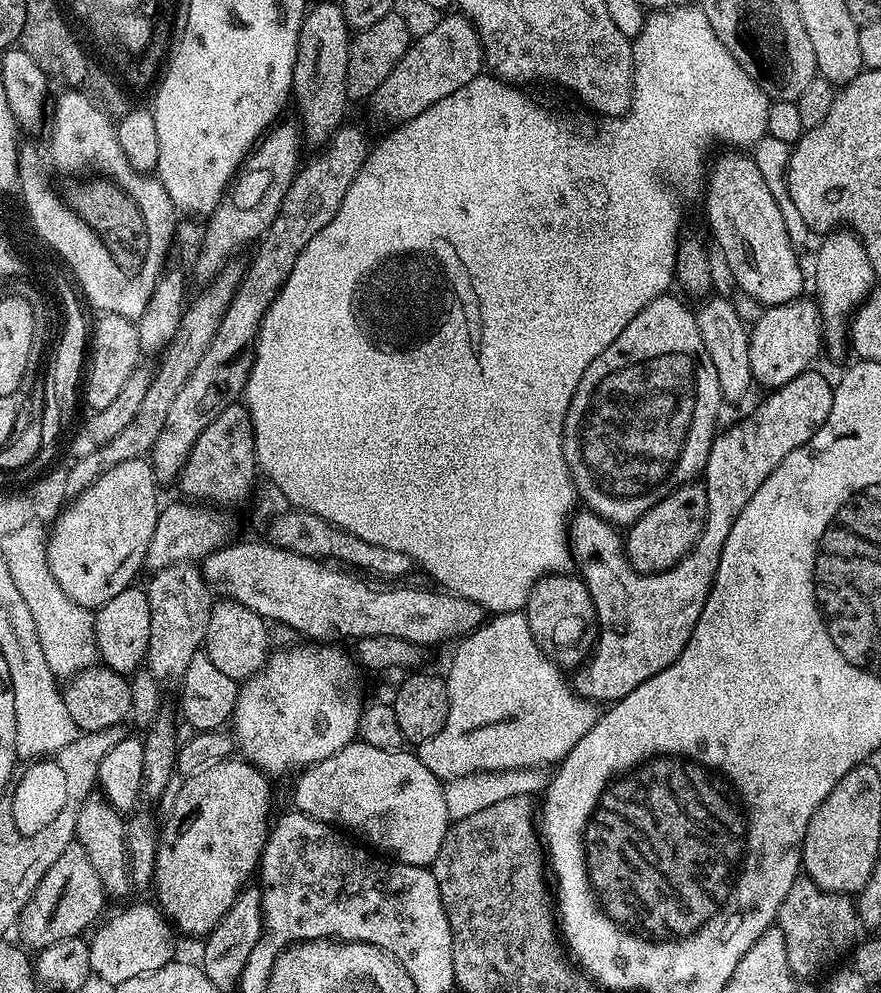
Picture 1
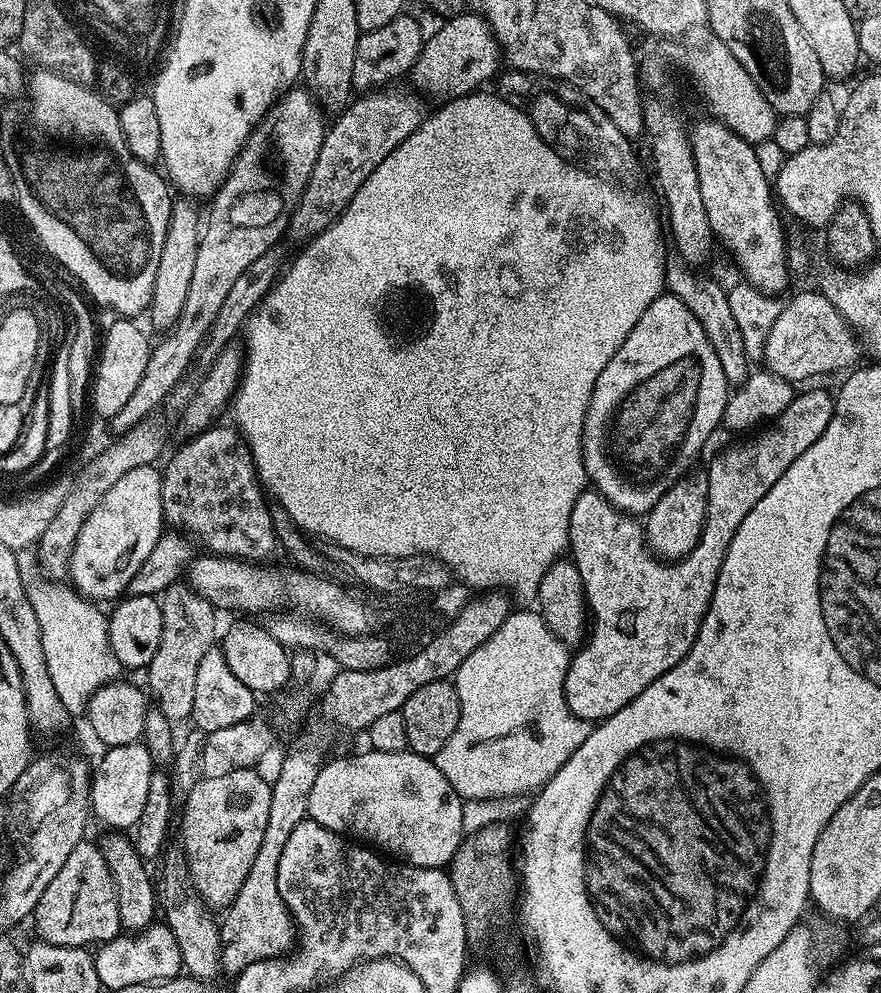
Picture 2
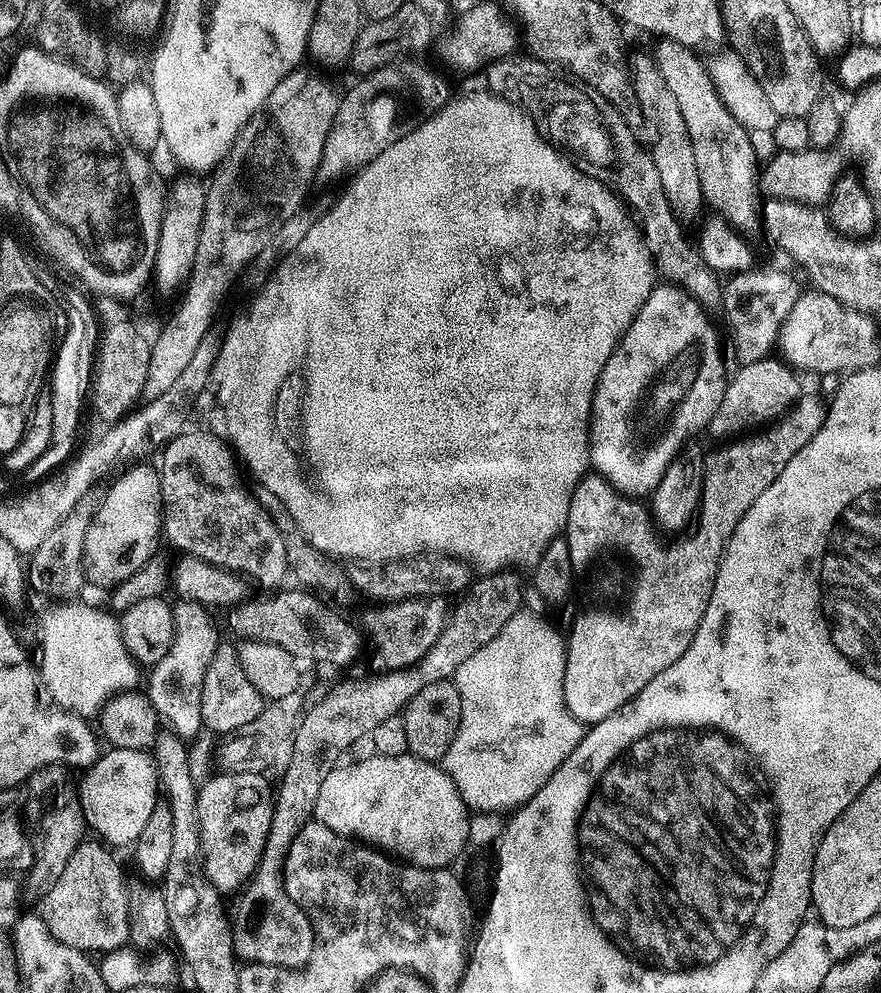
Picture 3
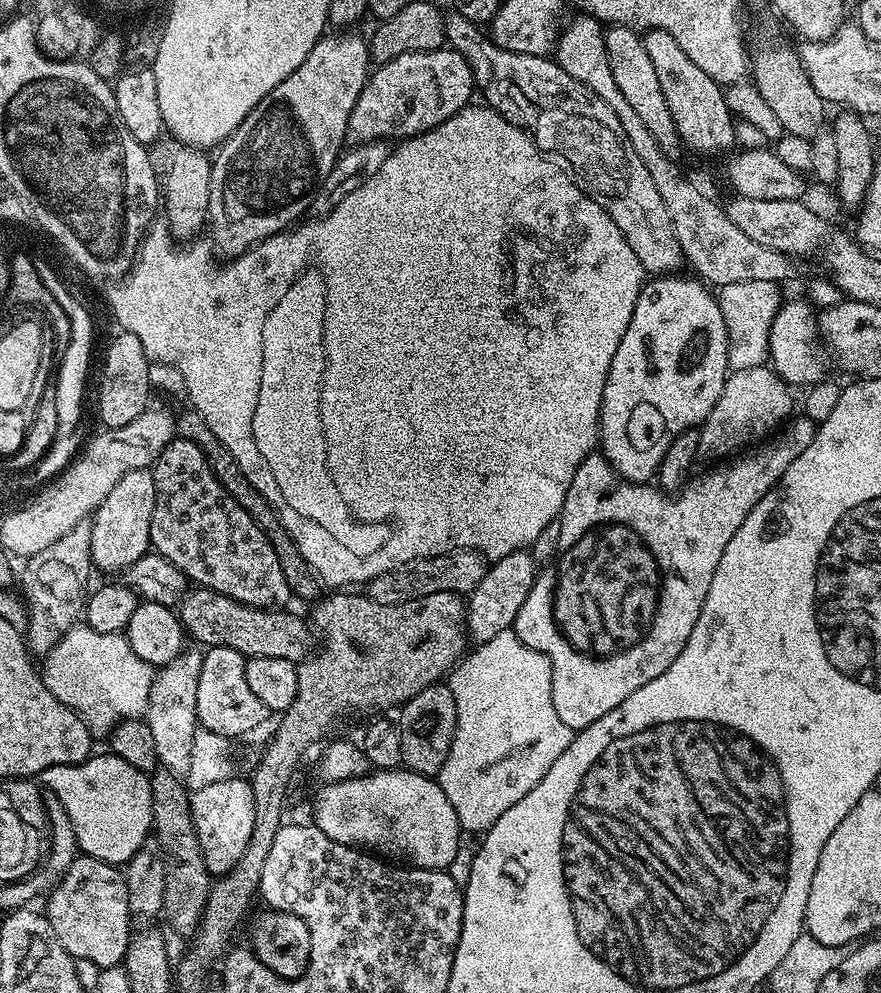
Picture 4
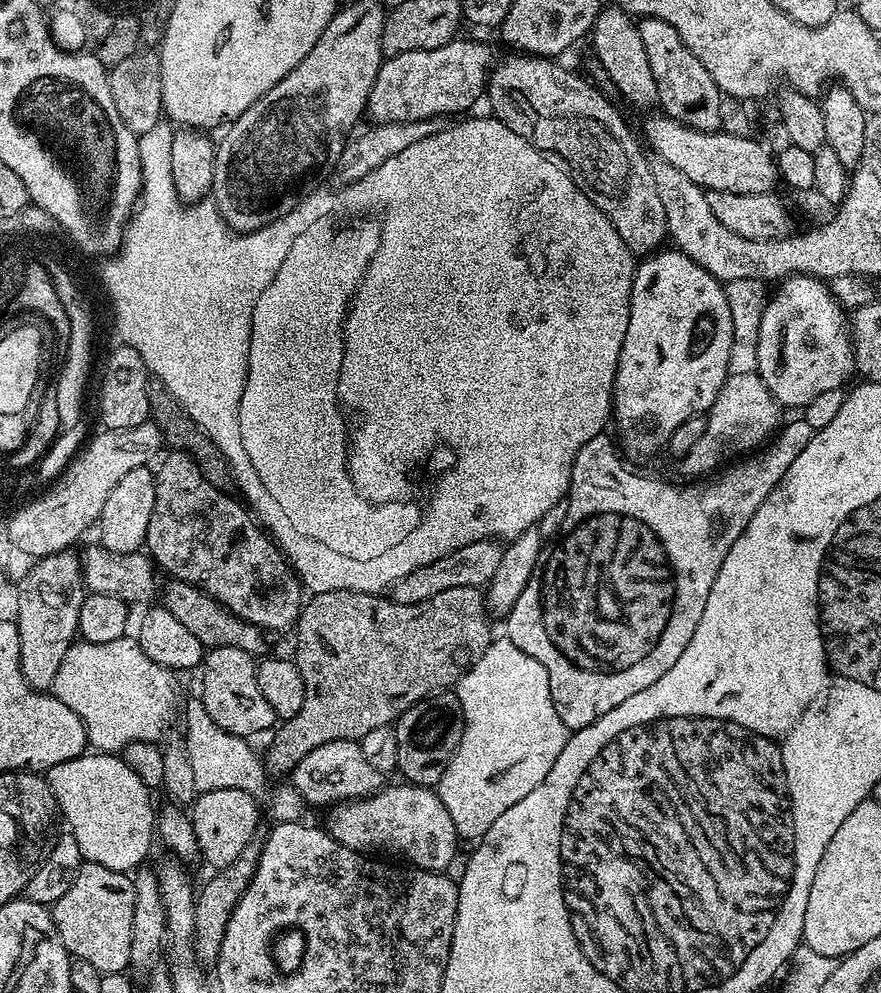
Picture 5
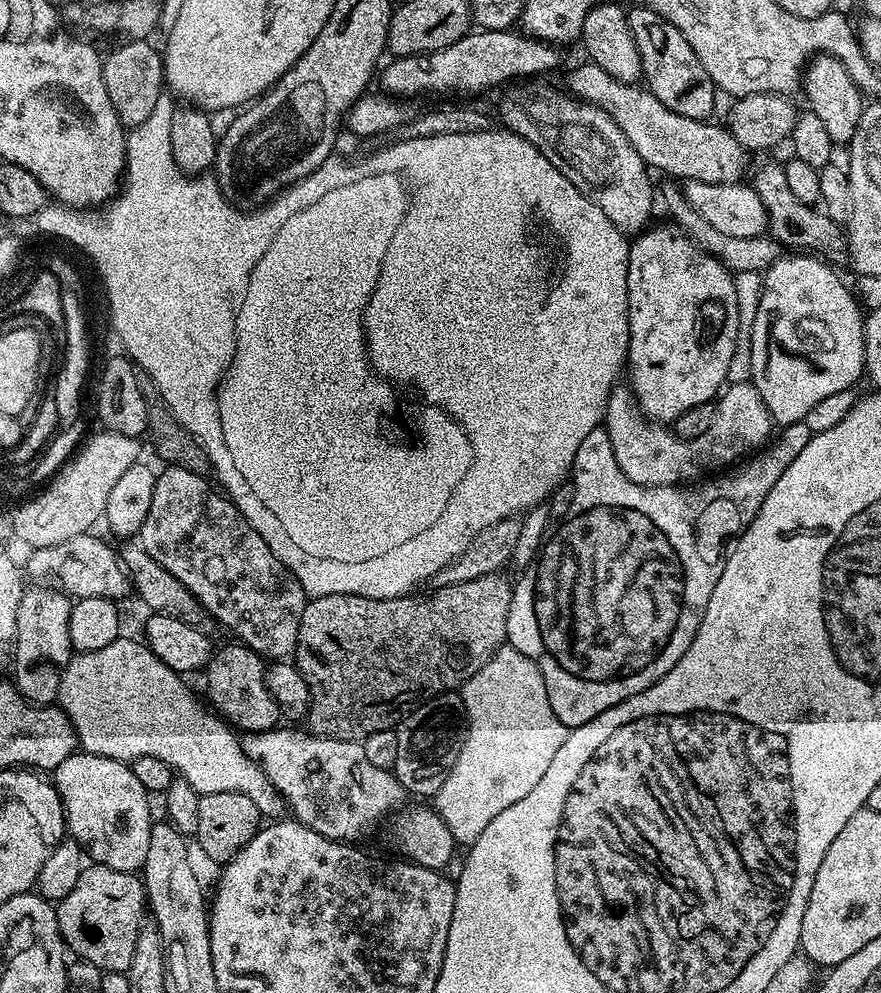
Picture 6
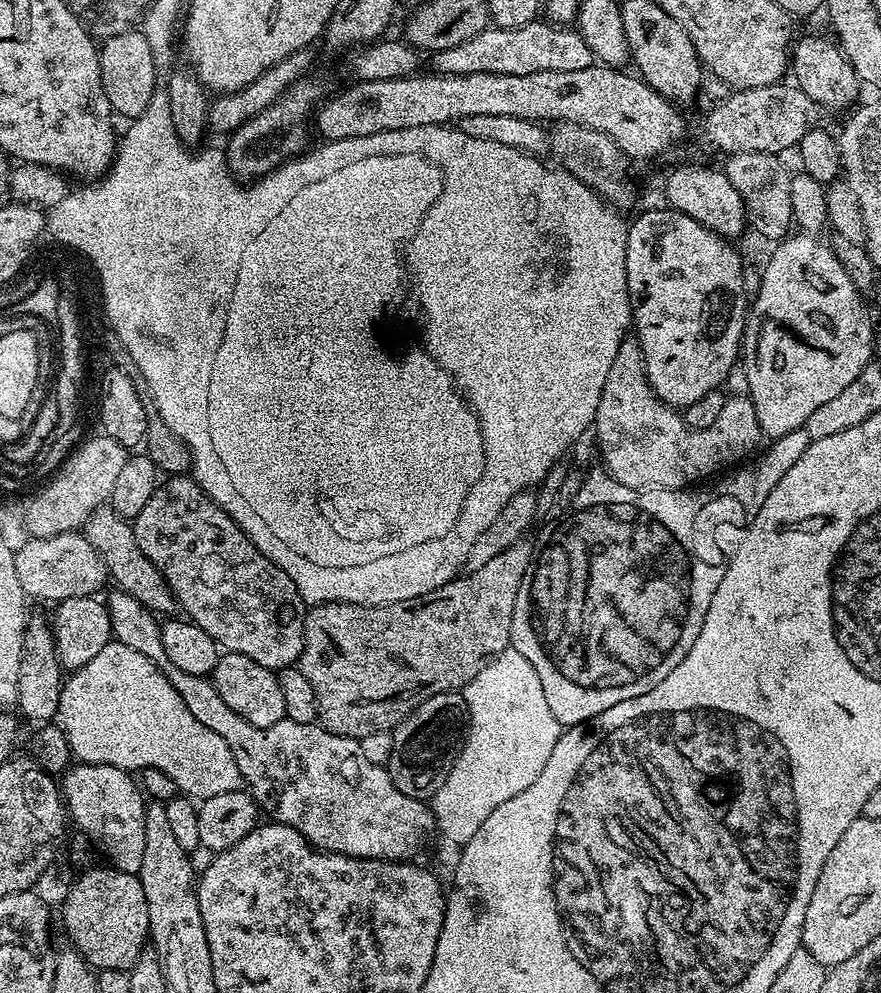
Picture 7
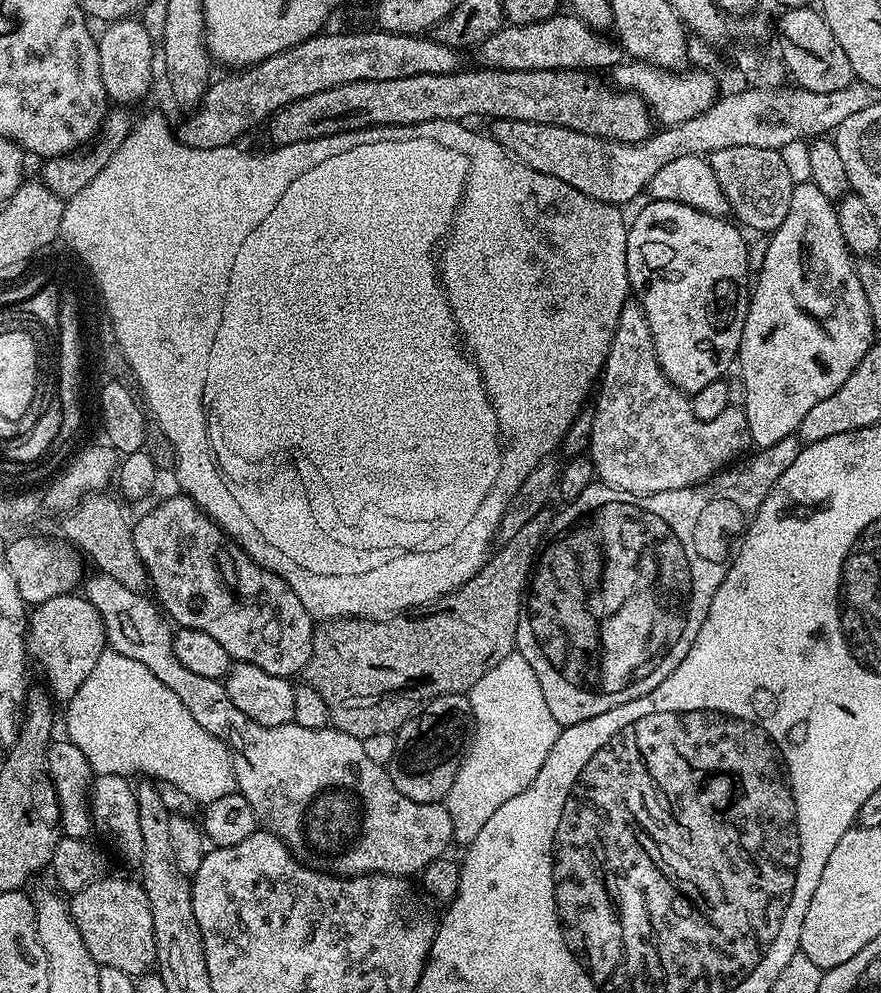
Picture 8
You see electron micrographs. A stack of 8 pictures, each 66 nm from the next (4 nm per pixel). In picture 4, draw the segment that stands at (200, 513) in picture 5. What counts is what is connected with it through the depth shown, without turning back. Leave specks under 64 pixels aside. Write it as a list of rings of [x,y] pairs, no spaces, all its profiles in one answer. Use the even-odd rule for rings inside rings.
[[[173,438],[158,454],[151,469],[154,478],[156,501],[154,518],[150,518],[150,545],[162,558],[166,558],[193,585],[208,588],[211,592],[234,598],[251,608],[271,608],[280,610],[288,599],[293,599],[293,592],[287,585],[286,577],[278,564],[274,546],[266,534],[256,525],[254,518],[238,504],[220,484],[211,470],[205,456],[194,442]]]

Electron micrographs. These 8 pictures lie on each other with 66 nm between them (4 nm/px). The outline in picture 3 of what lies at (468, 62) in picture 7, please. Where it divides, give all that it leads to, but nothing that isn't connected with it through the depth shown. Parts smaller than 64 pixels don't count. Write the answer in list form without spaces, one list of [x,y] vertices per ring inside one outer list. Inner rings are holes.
[[[401,58],[394,64],[382,66],[376,72],[367,73],[348,93],[340,96],[338,114],[330,128],[330,134],[323,150],[319,175],[328,180],[336,180],[346,172],[355,170],[369,164],[386,146],[406,138],[418,127],[425,118],[431,118],[447,106],[453,99],[454,92],[448,89],[448,80],[440,72],[435,72],[428,64],[423,64],[420,58]]]

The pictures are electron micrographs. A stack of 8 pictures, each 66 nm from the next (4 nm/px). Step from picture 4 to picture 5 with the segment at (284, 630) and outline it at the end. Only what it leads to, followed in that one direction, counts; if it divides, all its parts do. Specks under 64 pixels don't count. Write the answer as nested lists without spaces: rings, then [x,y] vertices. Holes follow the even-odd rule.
[[[175,578],[165,579],[162,584],[162,606],[202,642],[205,650],[210,648],[221,648],[222,646],[234,646],[234,650],[246,650],[253,654],[264,652],[268,648],[266,633],[263,628],[254,626],[242,618],[238,618],[230,610],[226,610],[224,605],[213,596],[207,596],[200,588],[192,584],[187,584]]]

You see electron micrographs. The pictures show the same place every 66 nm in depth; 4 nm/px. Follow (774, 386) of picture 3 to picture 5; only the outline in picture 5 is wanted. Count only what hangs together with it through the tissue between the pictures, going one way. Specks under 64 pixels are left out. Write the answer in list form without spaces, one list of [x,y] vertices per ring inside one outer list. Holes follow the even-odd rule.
[[[757,372],[729,375],[707,413],[706,434],[698,438],[694,450],[679,457],[681,470],[688,478],[700,478],[759,449],[781,427],[780,412],[782,413],[782,406],[774,394],[770,394],[766,382],[762,382]]]

